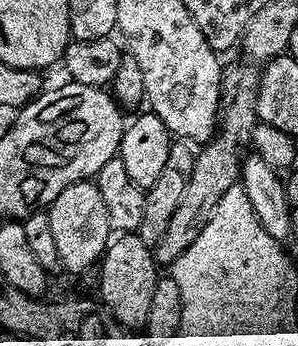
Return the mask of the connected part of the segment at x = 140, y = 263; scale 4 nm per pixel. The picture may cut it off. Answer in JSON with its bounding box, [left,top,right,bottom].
[99,233,159,329]

